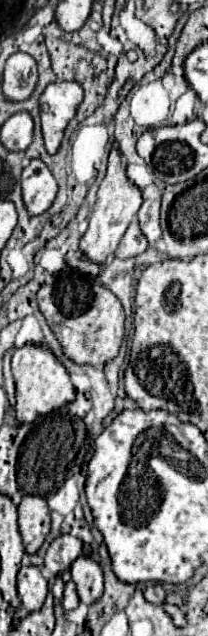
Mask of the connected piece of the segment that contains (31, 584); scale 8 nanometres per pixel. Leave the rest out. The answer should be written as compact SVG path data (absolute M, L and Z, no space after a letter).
M28 565L28 567L20 567L18 573L18 597L22 601L22 605L28 611L36 611L44 605L48 593L48 581L42 575L40 567Z

